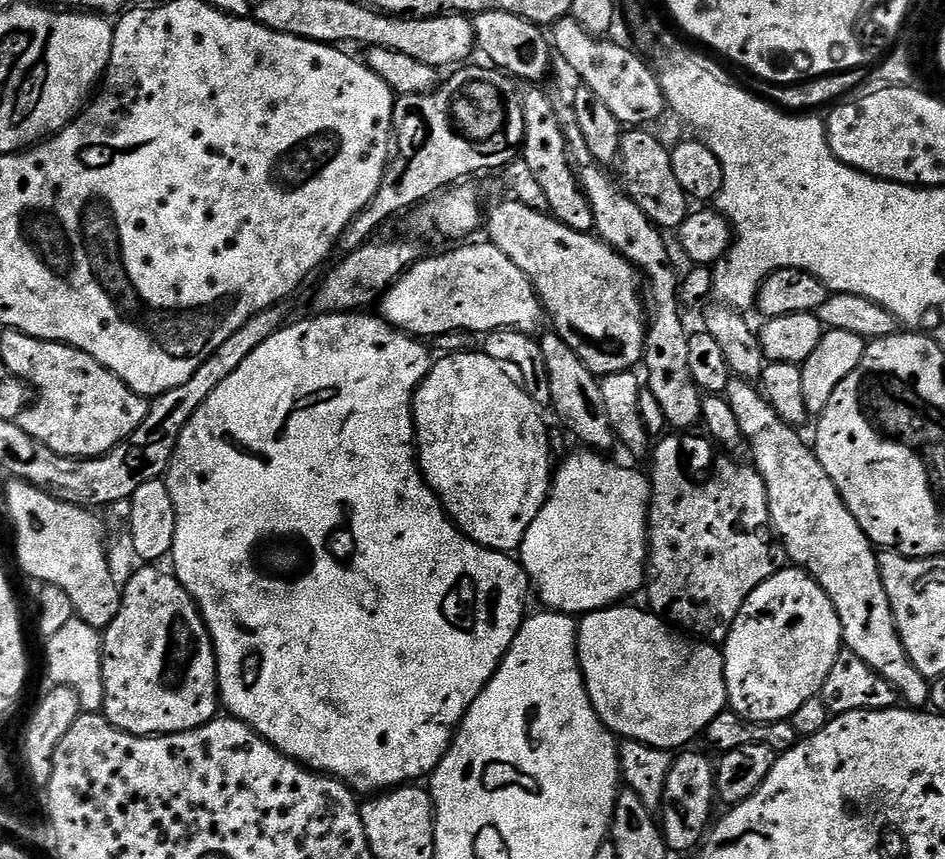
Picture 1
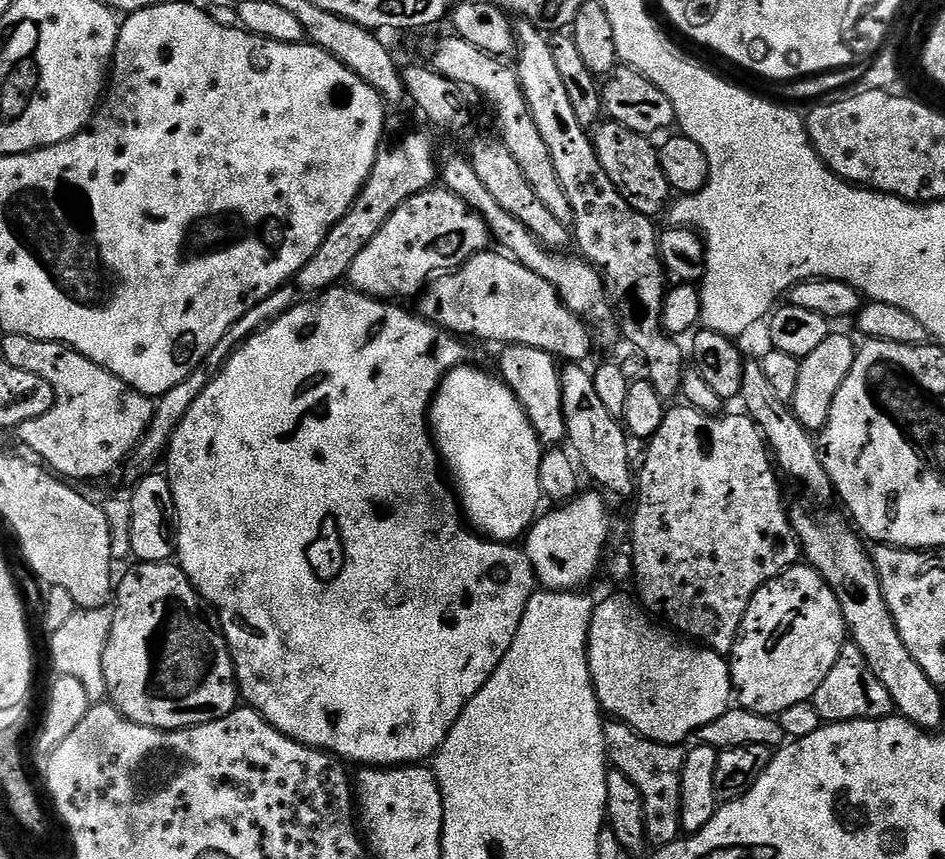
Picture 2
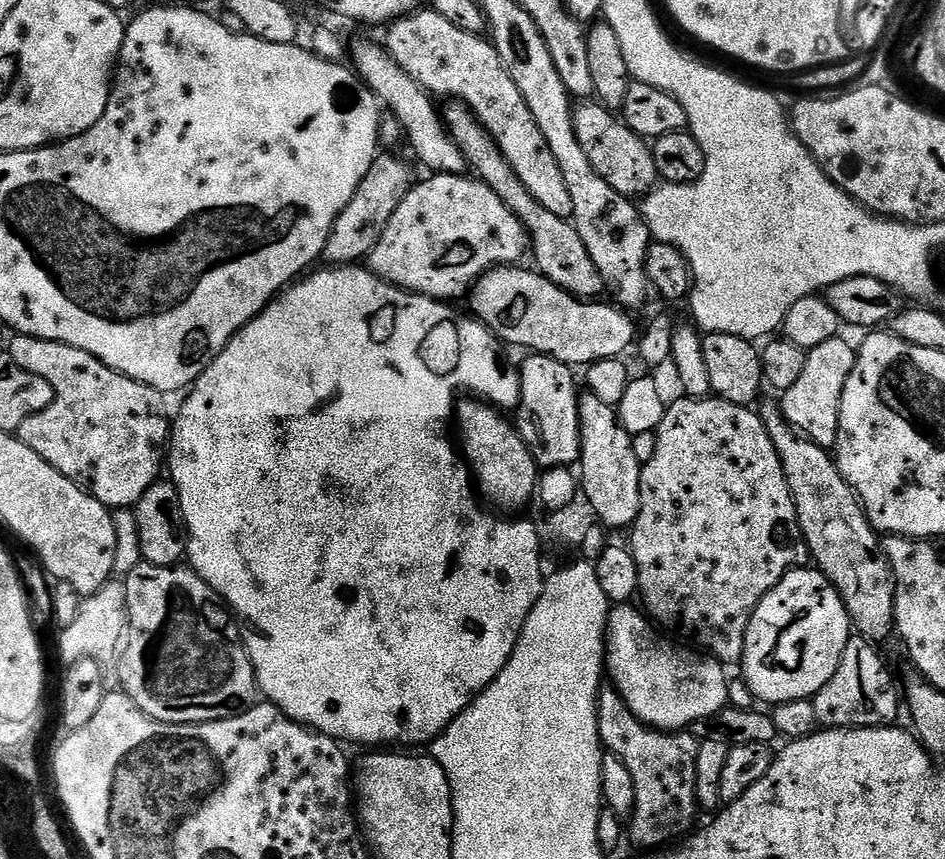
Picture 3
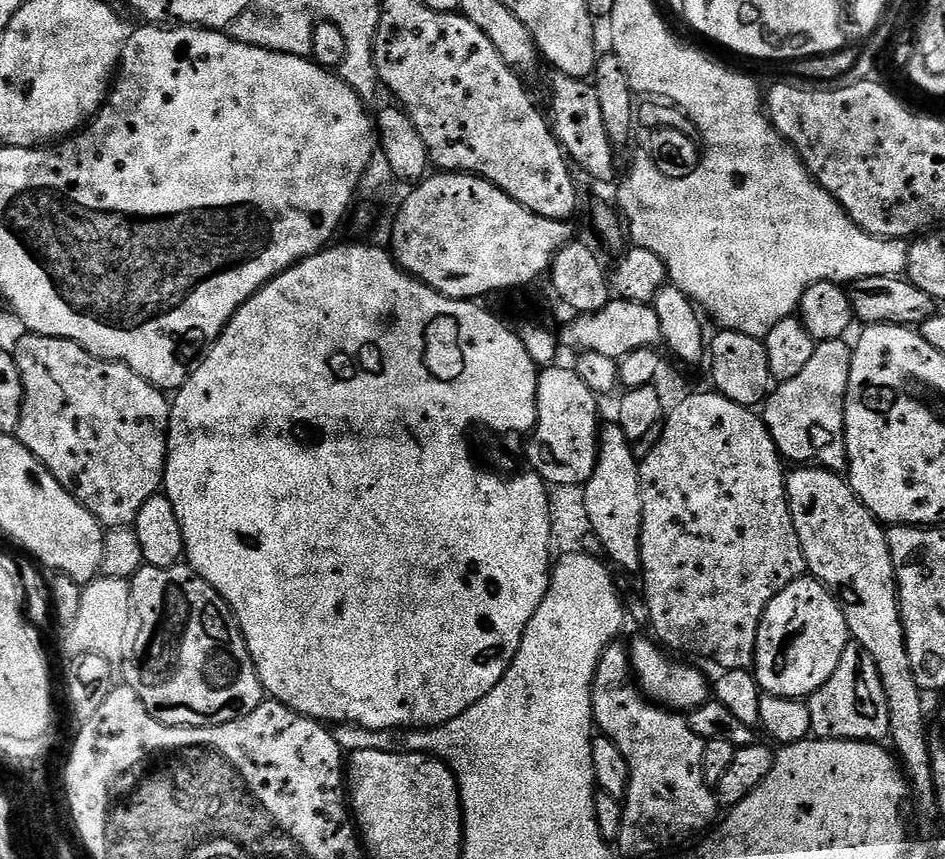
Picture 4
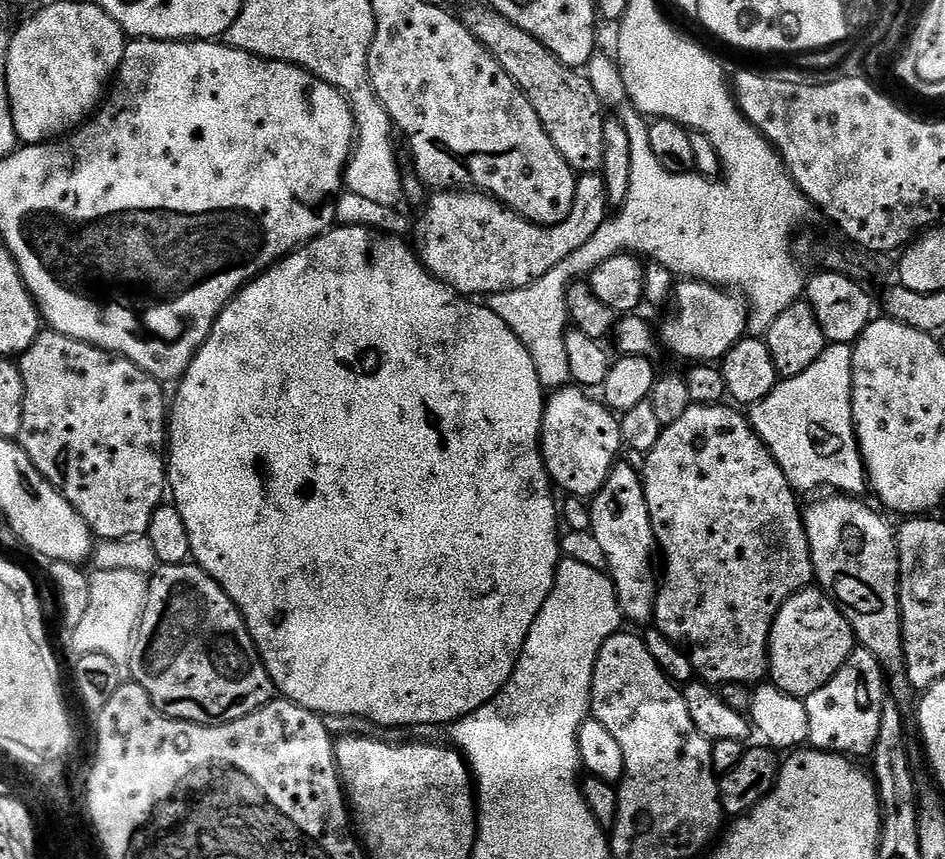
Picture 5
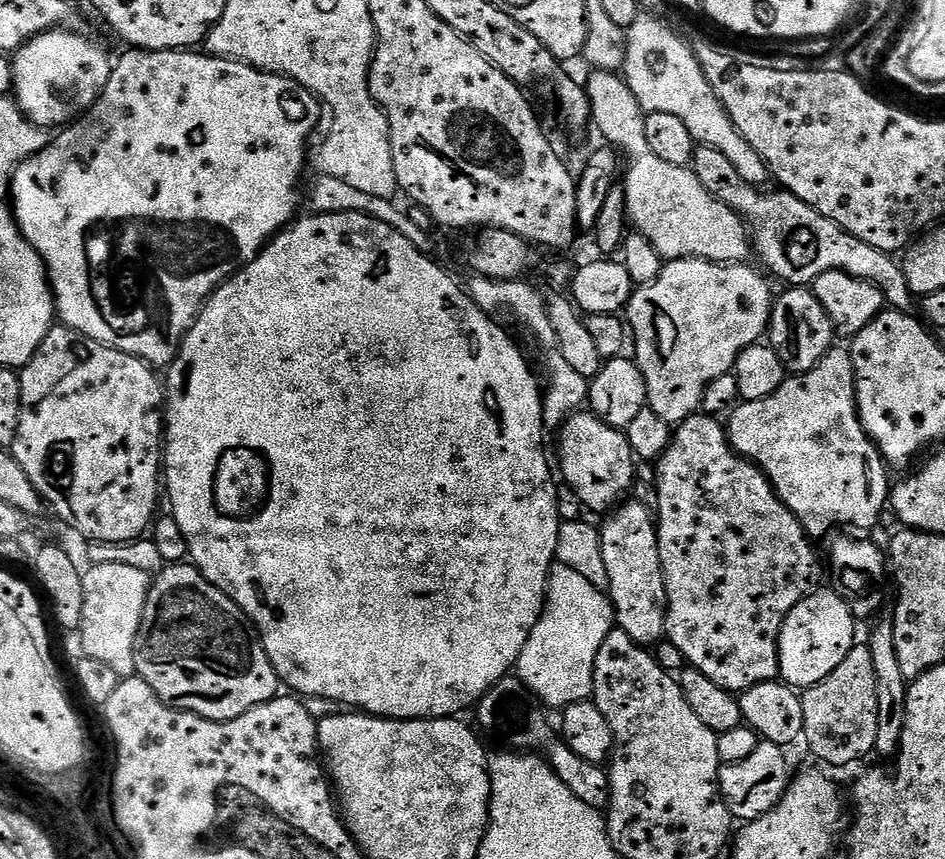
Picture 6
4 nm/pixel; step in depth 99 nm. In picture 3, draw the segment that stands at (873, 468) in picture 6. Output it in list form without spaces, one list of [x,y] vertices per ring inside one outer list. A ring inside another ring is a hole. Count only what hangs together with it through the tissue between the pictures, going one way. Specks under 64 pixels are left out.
[[[844,338],[822,342],[822,346],[808,352],[806,367],[802,370],[798,382],[794,382],[790,390],[782,393],[784,417],[819,448],[835,449],[842,390],[846,386],[846,378],[850,378],[856,365],[856,354],[857,349],[853,345],[851,348]]]

